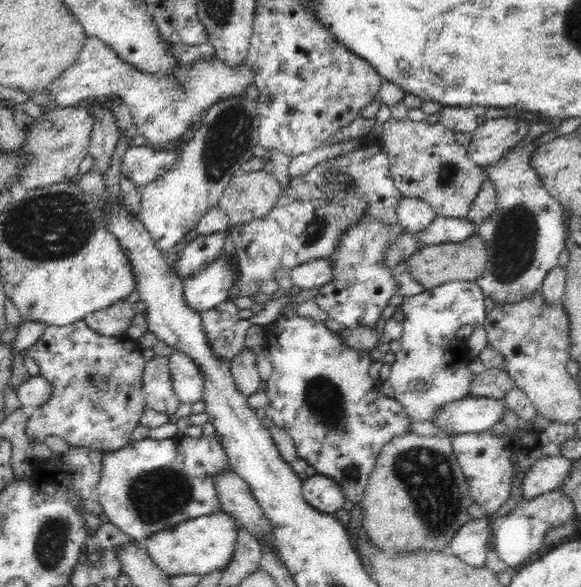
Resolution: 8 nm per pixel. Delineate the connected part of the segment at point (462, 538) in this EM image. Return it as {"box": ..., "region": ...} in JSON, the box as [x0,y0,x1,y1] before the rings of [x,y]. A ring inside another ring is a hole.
{"box":[443,516,491,568],"region":[[[486,516],[470,519],[458,529],[443,551],[459,558],[468,566],[482,568],[485,566],[490,538],[491,526]]]}

